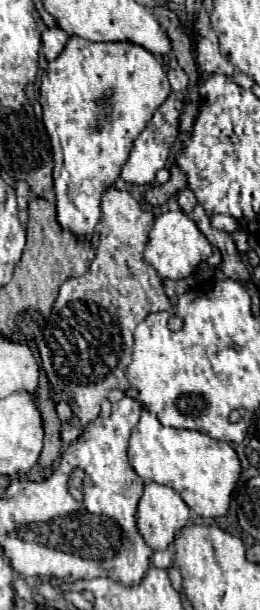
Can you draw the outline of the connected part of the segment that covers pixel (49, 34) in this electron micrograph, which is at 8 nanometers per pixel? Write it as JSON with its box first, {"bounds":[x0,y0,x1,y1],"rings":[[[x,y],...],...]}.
{"bounds":[43,28,69,62],"rings":[[[47,28],[43,32],[43,52],[45,52],[45,60],[51,62],[55,60],[61,52],[63,52],[63,46],[67,44],[69,40],[69,34],[63,32],[61,28]]]}

